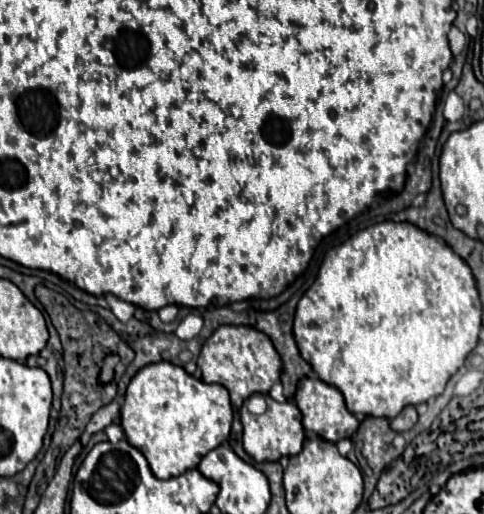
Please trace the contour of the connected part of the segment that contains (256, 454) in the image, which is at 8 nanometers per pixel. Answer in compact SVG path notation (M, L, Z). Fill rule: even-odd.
M265 395L267 411L263 415L253 415L247 411L247 407L241 407L241 425L243 425L243 449L255 459L255 461L279 461L281 457L299 455L303 449L305 429L301 425L301 411L293 403L277 403L269 395Z

